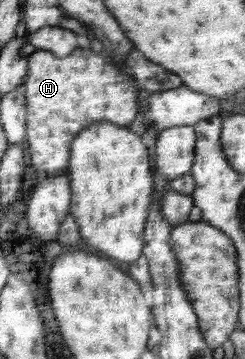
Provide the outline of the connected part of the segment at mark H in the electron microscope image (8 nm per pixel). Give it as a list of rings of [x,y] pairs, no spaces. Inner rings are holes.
[[[77,47],[71,56],[55,58],[52,51],[37,49],[27,56],[28,74],[25,98],[28,107],[27,144],[31,167],[44,178],[69,174],[69,157],[73,139],[89,125],[105,121],[128,127],[136,120],[138,85],[105,54]]]

